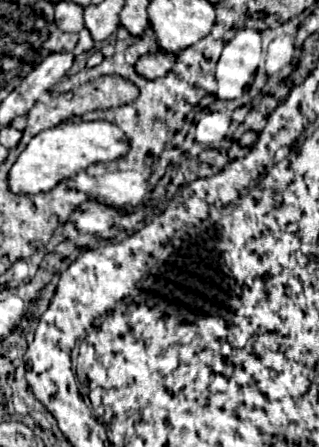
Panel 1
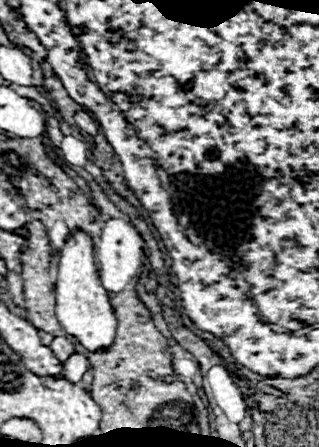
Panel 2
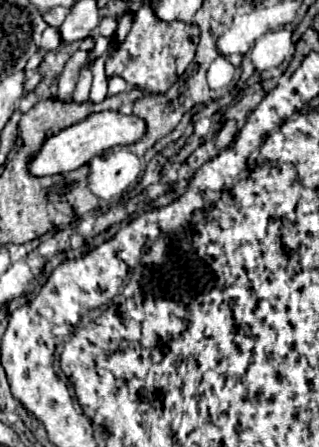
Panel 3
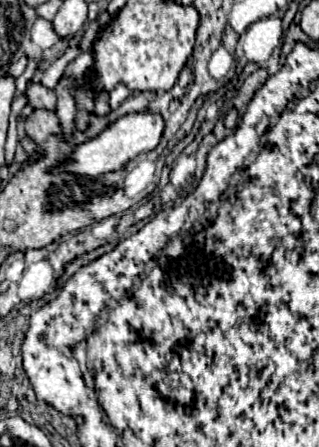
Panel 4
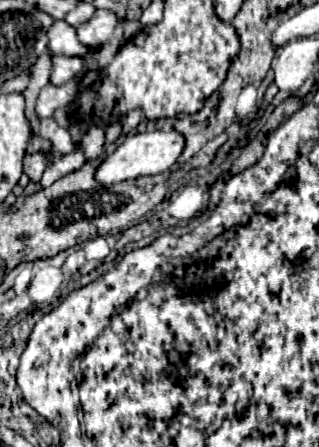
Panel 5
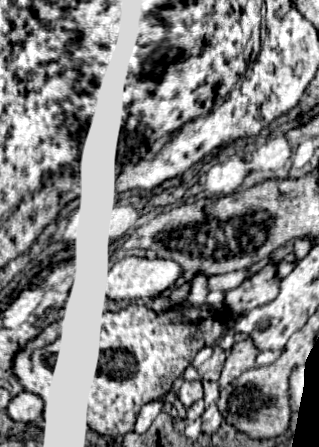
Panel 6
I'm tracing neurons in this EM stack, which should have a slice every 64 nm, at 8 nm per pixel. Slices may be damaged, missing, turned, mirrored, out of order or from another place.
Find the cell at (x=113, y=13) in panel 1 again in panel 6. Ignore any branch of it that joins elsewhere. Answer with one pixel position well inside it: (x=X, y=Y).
(x=190, y=391)

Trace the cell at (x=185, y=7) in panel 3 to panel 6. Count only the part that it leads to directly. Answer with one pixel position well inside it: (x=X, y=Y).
(x=25, y=407)

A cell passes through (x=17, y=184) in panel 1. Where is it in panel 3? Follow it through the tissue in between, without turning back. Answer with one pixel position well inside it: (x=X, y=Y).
(x=75, y=145)

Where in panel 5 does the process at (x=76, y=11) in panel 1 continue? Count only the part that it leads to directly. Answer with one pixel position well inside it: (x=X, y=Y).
(x=82, y=14)

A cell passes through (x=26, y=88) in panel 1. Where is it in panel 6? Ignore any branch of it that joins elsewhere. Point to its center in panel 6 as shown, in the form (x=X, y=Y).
(x=297, y=299)

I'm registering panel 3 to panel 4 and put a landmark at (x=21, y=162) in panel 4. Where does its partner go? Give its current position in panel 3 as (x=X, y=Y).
(x=19, y=158)

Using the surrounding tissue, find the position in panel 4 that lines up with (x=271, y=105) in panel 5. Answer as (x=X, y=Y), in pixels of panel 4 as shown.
(x=244, y=80)

